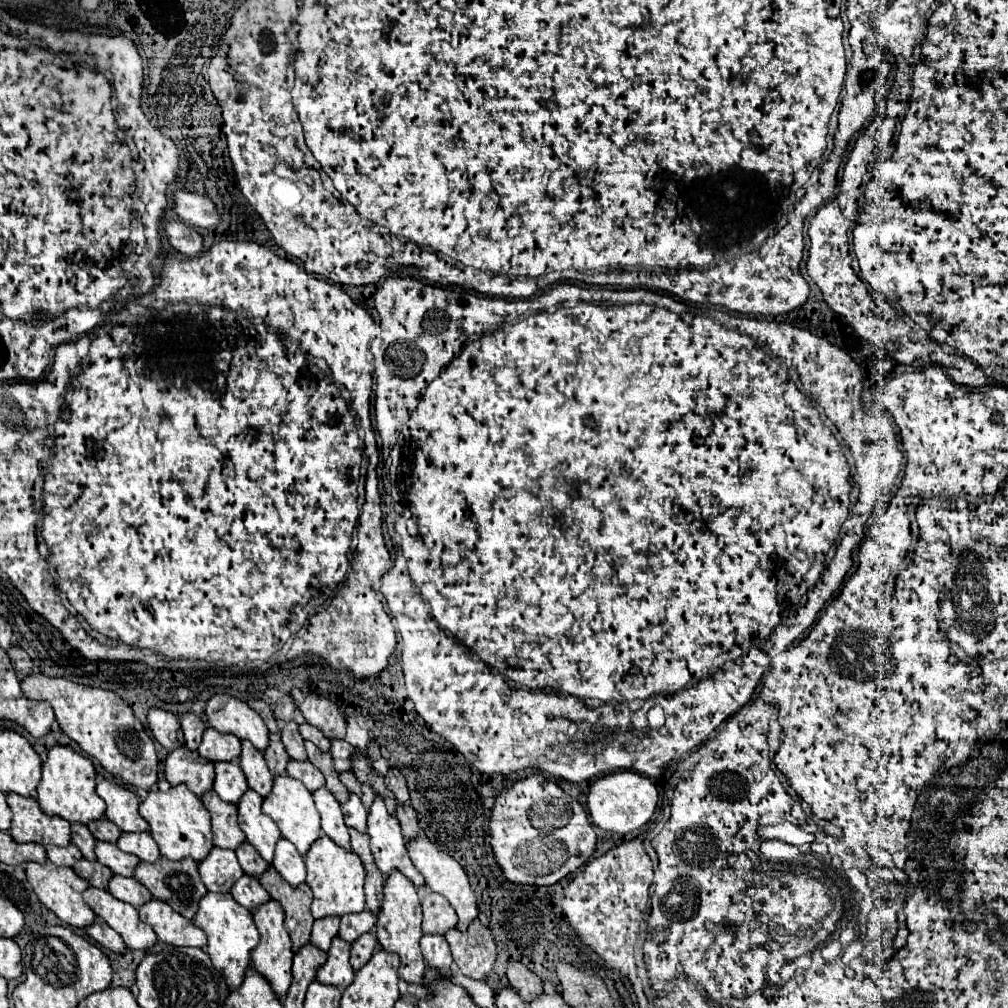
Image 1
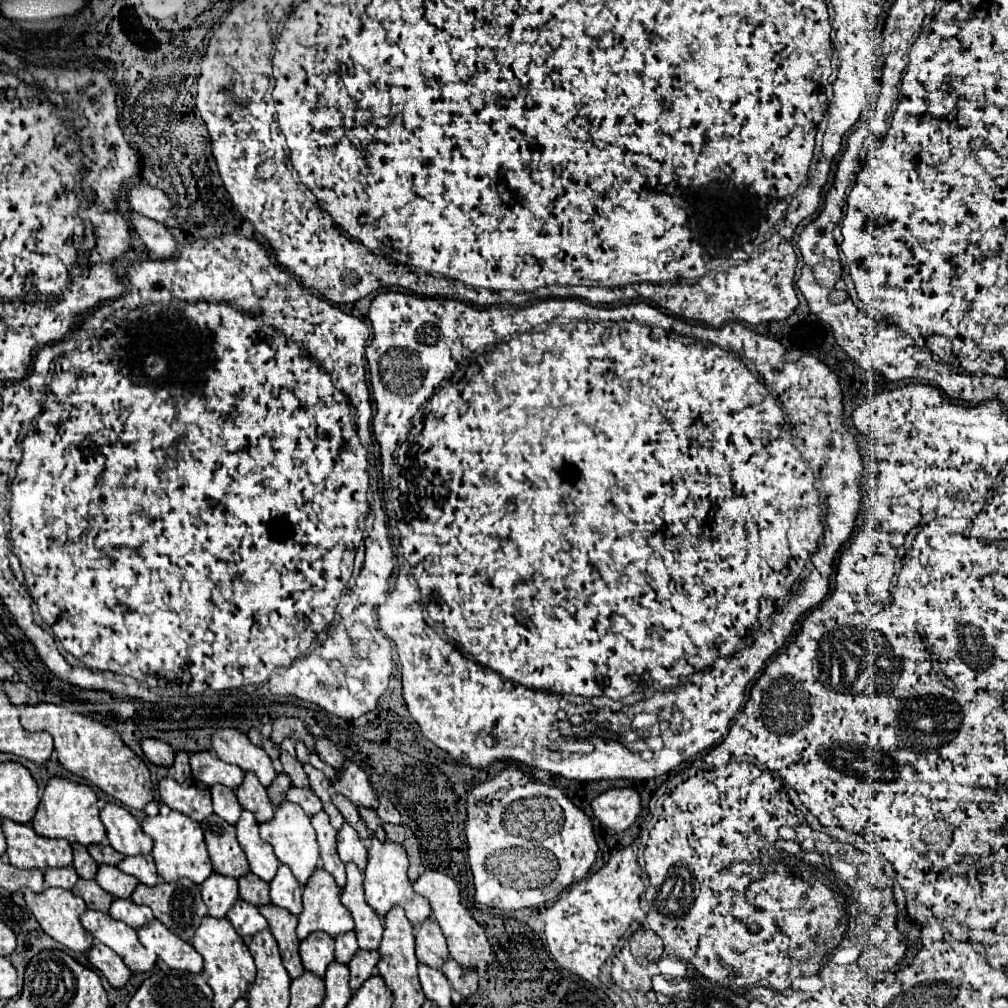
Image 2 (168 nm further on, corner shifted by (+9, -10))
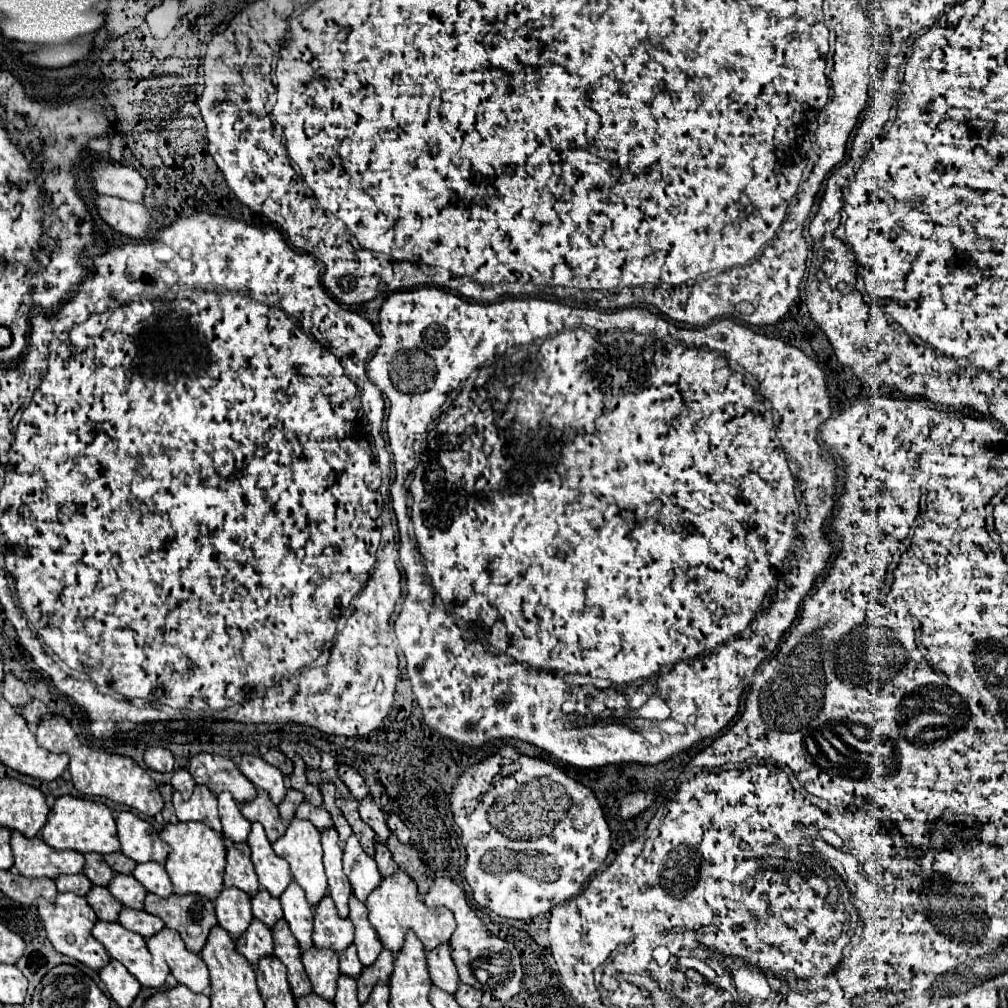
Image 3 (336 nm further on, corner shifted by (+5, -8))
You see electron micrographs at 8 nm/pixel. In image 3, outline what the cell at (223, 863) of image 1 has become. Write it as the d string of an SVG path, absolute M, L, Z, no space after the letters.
M225 888L215 900L215 914L221 928L229 932L233 940L237 940L251 924L251 898L239 888Z

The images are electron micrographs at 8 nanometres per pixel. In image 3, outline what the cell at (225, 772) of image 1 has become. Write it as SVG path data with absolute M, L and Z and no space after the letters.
M229 792L219 794L217 800L219 800L219 816L221 816L221 824L223 824L223 836L235 844L245 842L251 832L251 824L249 824L249 820L245 820L241 816L239 804L229 796Z

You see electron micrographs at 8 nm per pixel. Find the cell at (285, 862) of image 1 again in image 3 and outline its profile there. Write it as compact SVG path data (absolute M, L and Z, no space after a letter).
M291 882L289 888L281 896L281 908L285 912L285 920L293 932L293 936L299 942L301 952L309 950L313 946L311 942L311 930L313 930L313 908L305 900L303 888L297 882Z

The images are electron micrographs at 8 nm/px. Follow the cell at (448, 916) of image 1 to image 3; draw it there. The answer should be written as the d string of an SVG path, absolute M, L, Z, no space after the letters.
M439 946L435 948L433 952L427 954L427 964L429 964L429 974L431 974L431 982L449 992L449 994L455 994L457 992L457 984L459 984L459 974L457 974L457 968L453 964L453 958L451 958L451 952L449 952L449 946Z

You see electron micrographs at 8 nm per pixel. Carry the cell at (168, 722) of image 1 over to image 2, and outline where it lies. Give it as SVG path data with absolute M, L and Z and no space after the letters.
M143 738L141 740L141 750L143 750L143 754L149 762L153 762L157 766L165 766L165 768L173 766L175 750L167 742L155 740L155 738Z

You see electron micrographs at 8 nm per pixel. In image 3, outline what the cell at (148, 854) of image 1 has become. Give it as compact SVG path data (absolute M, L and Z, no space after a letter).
M157 862L137 864L137 868L133 870L133 876L147 888L147 892L153 892L161 898L169 898L173 894L173 884L163 864L157 864Z

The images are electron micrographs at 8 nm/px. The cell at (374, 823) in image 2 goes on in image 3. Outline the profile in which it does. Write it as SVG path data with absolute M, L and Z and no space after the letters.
M379 842L375 844L375 848L377 848L375 862L377 862L377 868L379 868L381 876L383 876L383 878L385 878L385 876L391 876L391 874L393 874L393 870L397 870L397 864L393 862L389 848L387 848L385 844L379 844Z

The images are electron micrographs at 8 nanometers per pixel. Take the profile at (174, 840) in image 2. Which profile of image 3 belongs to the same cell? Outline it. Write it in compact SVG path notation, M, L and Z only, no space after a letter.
M171 822L161 832L161 838L171 846L171 854L165 862L165 870L173 882L175 894L199 894L207 900L215 900L223 888L223 870L227 846L219 832L197 822Z

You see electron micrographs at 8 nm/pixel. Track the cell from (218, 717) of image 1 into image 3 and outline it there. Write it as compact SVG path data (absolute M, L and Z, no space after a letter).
M241 756L239 770L255 784L257 790L267 792L273 804L281 804L287 790L283 784L283 774L277 772L275 766L267 764L263 758L257 756Z

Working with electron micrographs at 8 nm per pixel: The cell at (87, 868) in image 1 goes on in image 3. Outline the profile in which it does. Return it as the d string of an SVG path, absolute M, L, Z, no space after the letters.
M93 886L91 892L85 898L87 898L89 906L95 910L95 914L97 914L99 920L117 922L123 904L117 904L117 900L113 900L113 896L111 896L111 892L107 888Z

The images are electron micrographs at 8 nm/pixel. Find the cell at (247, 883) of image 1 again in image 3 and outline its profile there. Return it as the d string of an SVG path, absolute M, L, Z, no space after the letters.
M253 920L251 926L249 926L249 930L237 940L235 948L237 948L237 952L239 952L241 956L245 956L253 966L257 966L261 958L273 954L271 930L269 930L263 922Z

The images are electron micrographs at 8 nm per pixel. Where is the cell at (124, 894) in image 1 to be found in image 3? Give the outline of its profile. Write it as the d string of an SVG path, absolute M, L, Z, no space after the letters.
M123 908L119 914L119 924L125 926L131 932L137 932L143 938L151 938L153 934L157 934L165 924L161 922L161 918L147 914L145 910L133 910L133 908Z

